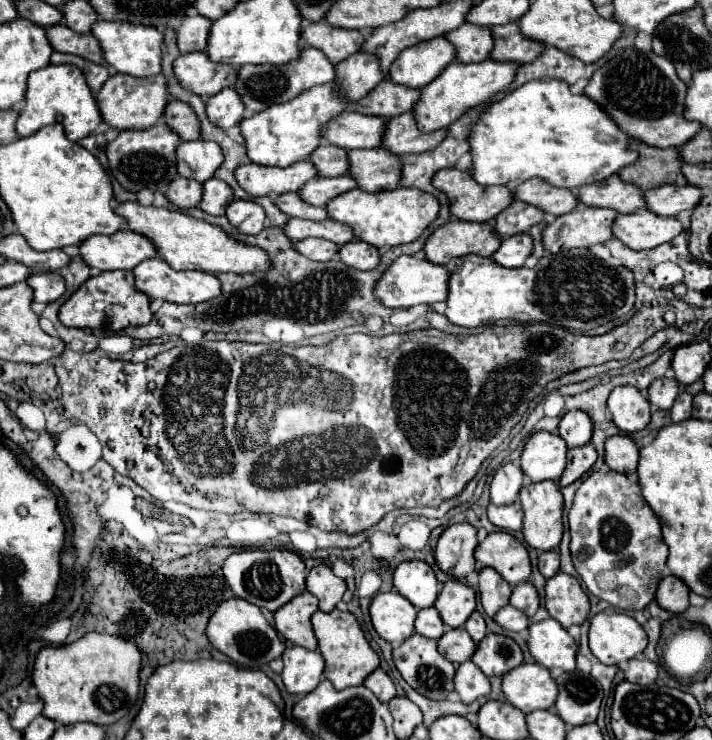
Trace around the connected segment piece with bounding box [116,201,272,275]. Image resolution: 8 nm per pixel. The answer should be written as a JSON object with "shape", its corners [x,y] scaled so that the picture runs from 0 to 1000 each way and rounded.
{"shape":[[[177,272],[163,280],[163,288],[171,291],[180,301],[180,307],[191,315],[205,318],[216,326],[222,334],[228,350],[247,366],[289,366],[289,369],[360,369],[360,366],[376,366],[382,361],[379,345],[357,334],[351,328],[340,328],[329,320],[323,320],[312,307],[295,304],[284,296],[267,293],[253,285],[239,285],[228,280],[202,280],[197,274]]]}

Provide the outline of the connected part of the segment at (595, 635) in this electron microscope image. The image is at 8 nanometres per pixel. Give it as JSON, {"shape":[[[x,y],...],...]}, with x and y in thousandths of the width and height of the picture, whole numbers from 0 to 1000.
{"shape":[[[840,828],[829,839],[829,877],[848,899],[868,899],[899,885],[910,861],[904,850],[876,828]]]}

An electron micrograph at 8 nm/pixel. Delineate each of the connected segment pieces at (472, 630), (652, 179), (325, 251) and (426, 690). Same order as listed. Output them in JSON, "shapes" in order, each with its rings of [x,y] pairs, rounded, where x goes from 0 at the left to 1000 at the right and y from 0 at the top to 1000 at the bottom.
{"shapes":[[[[666,826],[663,834],[657,834],[652,850],[660,855],[660,861],[663,861],[666,869],[674,869],[674,864],[683,858],[683,842],[680,842],[680,836],[669,826]]],[[[888,191],[888,201],[899,207],[899,215],[868,234],[879,247],[893,247],[902,255],[919,255],[938,247],[944,250],[966,247],[958,236],[961,218],[949,199],[930,201],[899,191]]],[[[424,323],[416,328],[416,336],[430,345],[433,350],[441,350],[441,353],[463,353],[469,345],[475,345],[475,331],[461,326],[461,323]]],[[[579,858],[576,864],[570,864],[565,872],[559,872],[551,880],[551,891],[556,904],[562,907],[562,912],[567,915],[567,920],[587,936],[593,936],[601,945],[618,947],[624,942],[629,942],[638,928],[635,928],[635,912],[638,912],[638,899],[632,893],[626,893],[615,877],[612,877],[612,866],[610,864],[596,864],[590,858]]]]}

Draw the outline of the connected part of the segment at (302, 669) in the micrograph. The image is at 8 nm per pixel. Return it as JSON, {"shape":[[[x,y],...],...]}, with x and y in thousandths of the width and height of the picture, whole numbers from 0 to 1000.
{"shape":[[[404,872],[396,885],[396,893],[399,893],[396,920],[404,936],[430,939],[444,931],[455,907],[455,891],[449,880]]]}

